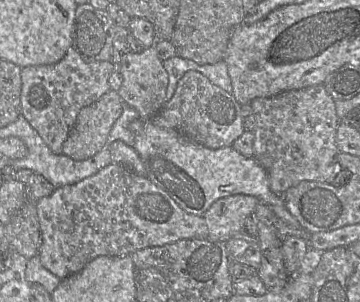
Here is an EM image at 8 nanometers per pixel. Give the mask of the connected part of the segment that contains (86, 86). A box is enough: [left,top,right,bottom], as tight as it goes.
[21,46,116,154]

